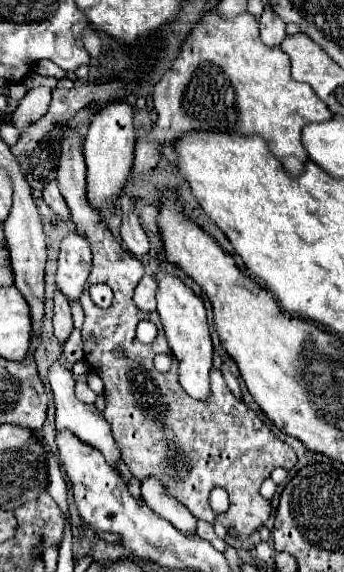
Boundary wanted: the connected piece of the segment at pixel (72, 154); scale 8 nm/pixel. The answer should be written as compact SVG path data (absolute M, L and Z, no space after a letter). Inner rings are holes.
M74 132L64 134L64 142L62 142L62 154L60 154L60 170L58 170L58 186L60 192L72 212L72 220L76 222L76 230L80 230L80 234L84 234L90 242L94 260L92 260L92 272L86 280L86 288L80 296L80 304L84 308L84 326L82 326L82 338L84 338L84 358L90 364L90 368L102 378L104 382L104 398L106 398L106 408L104 408L104 418L112 428L112 436L114 442L118 444L120 456L124 460L124 464L130 468L130 472L138 478L144 480L146 476L156 476L174 498L178 498L192 514L194 518L206 520L206 522L220 522L224 528L234 528L238 536L250 536L254 530L258 530L272 514L272 504L270 500L260 496L260 484L270 476L270 472L274 468L294 468L296 464L296 454L294 450L284 444L260 418L258 414L244 404L242 400L238 400L226 386L224 376L218 368L212 368L210 372L210 398L208 400L194 400L186 394L186 390L180 386L178 382L178 362L176 358L172 358L172 368L166 374L160 374L154 370L154 356L156 354L170 354L168 348L168 340L164 336L162 324L160 324L160 316L158 312L142 312L134 306L132 302L132 290L136 288L136 284L140 282L140 278L144 276L144 266L138 258L134 258L128 250L124 250L108 232L106 222L100 222L100 218L96 218L96 214L92 214L92 208L88 206L86 200L86 164L84 164L84 156L82 156L82 144L80 144L80 136ZM92 284L108 284L114 292L114 300L110 304L110 308L98 308L88 294L88 286ZM148 318L158 326L158 338L152 344L142 344L136 338L136 324ZM124 346L126 348L126 356L124 358L114 358L114 348ZM222 486L228 496L230 496L230 508L222 514L216 514L210 508L210 492L212 488Z

